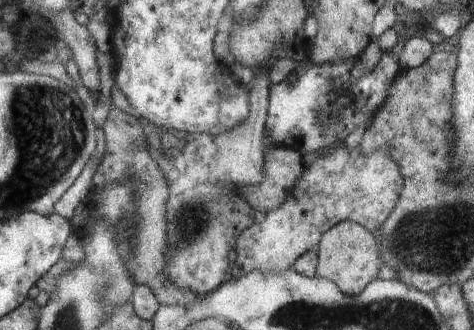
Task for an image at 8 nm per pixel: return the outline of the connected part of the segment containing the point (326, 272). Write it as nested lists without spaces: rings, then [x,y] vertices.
[[[349,220],[342,221],[322,236],[317,249],[318,266],[316,275],[334,281],[343,293],[357,296],[379,273],[379,251],[375,237],[365,226]]]

